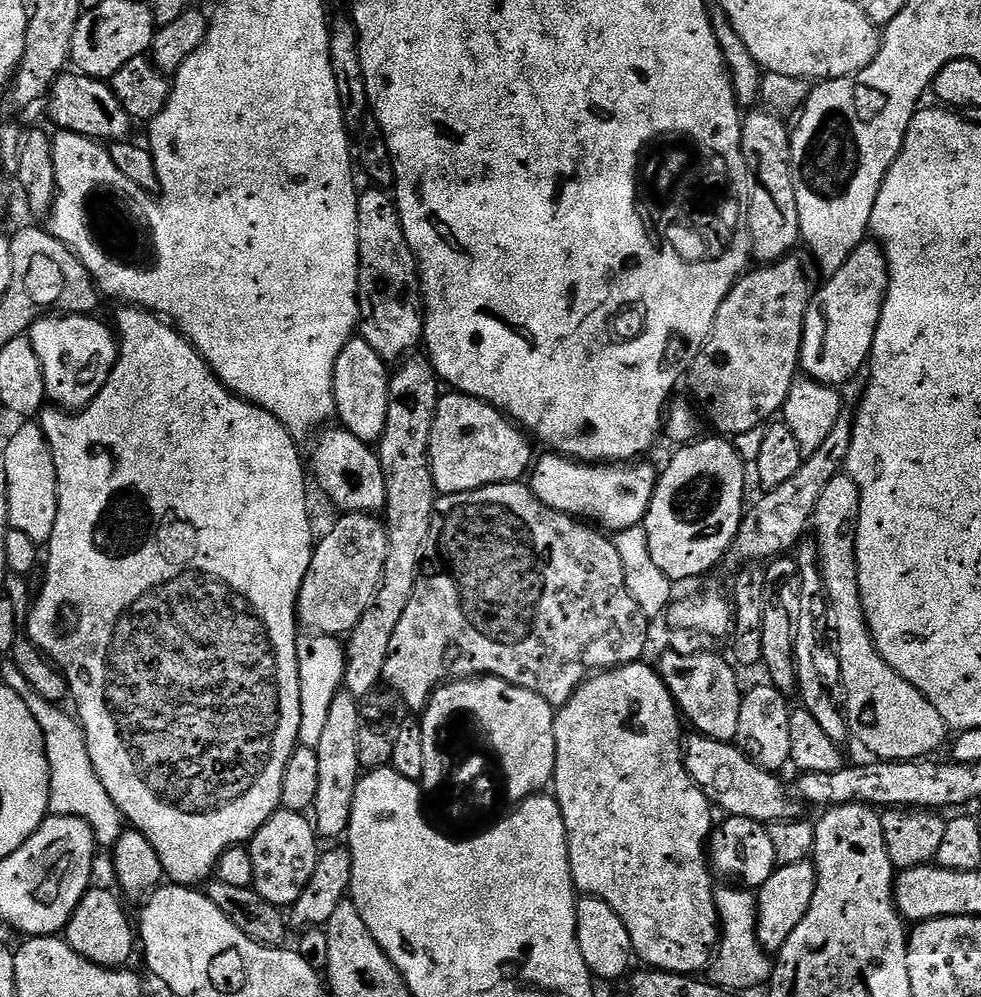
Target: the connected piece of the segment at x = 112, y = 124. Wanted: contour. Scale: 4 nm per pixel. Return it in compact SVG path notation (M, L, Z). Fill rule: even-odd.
M75 70L65 71L52 84L46 97L48 116L65 132L77 132L97 142L115 142L129 139L133 134L134 121L130 114L118 102L111 83L96 80ZM108 140L108 141L104 141Z

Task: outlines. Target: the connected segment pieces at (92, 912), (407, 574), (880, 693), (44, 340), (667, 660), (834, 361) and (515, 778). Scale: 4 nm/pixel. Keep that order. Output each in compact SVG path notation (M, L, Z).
M89 887L82 902L78 902L66 929L66 939L75 952L82 954L82 958L103 968L123 969L127 965L124 963L131 958L132 951L135 948L137 951L138 936L133 921L132 924L128 921L128 916L120 905L121 897L115 891L107 892L104 888L96 887Z
M416 355L401 359L398 364L400 369L397 372L395 369L388 381L386 430L378 445L382 478L386 478L386 566L378 594L374 594L370 610L362 614L358 626L354 626L347 637L344 653L344 688L357 698L367 698L381 687L394 630L402 619L402 610L406 610L410 598L414 598L416 579L426 559L430 526L438 499L428 447L436 417L436 401L442 395L442 384L427 355Z
M839 474L830 478L818 498L817 506L813 510L810 523L811 531L816 531L814 541L819 556L819 566L823 588L828 591L830 605L830 620L834 625L835 635L838 637L838 651L840 654L840 669L844 684L844 699L846 701L846 719L854 740L864 748L873 752L876 760L918 760L931 757L940 747L947 745L950 740L948 724L930 706L926 697L906 678L899 676L888 663L881 658L872 640L868 623L864 617L864 607L858 586L858 570L856 569L856 531L860 517L860 495L858 486L846 474Z
M49 314L30 329L32 345L42 362L44 381L49 390L106 386L118 359L118 340L113 329L91 315Z
M664 652L660 656L658 671L675 698L683 719L687 723L689 720L699 735L709 740L732 742L738 734L742 687L736 681L737 669L727 662L716 652Z
M876 242L859 244L850 258L825 284L812 293L806 310L804 337L800 351L800 368L803 375L820 384L841 386L856 371L863 369L872 353L874 334L888 292L888 260L884 249Z
M481 675L468 679L472 680L460 680L457 684L444 682L437 687L440 696L448 696L448 704L444 704L444 708L456 708L471 719L473 716L483 732L492 732L496 749L500 751L500 756L504 756L504 768L508 768L508 788L512 788L512 796L527 800L543 793L547 789L544 787L547 784L549 787L556 775L556 712L552 704L546 702L546 698L497 676Z

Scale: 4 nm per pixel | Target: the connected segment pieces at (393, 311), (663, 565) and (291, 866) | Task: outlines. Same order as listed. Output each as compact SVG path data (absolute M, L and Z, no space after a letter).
M368 186L368 189L359 193L360 201L358 202L358 250L360 251L360 323L358 325L359 335L366 342L370 342L370 346L374 346L374 350L386 362L396 362L401 358L407 357L413 351L415 344L419 345L424 339L424 297L420 294L420 270L416 262L416 255L410 250L410 246L406 242L406 234L400 225L400 212L396 209L396 201L391 195L388 196L383 187Z
M697 438L675 449L672 461L659 473L649 510L642 523L655 565L673 582L704 576L723 556L727 557L744 520L744 464L731 439L716 439L720 440Z
M277 810L253 834L247 845L250 858L254 862L252 882L257 894L281 910L291 909L310 882L310 874L314 874L318 855L316 840L318 841L318 833L313 821L305 813Z

